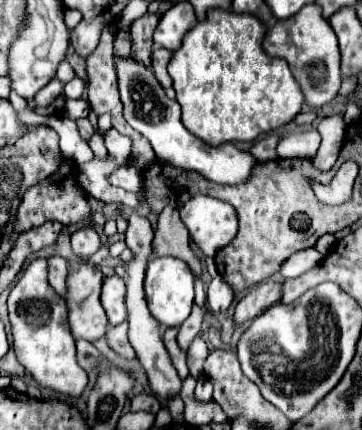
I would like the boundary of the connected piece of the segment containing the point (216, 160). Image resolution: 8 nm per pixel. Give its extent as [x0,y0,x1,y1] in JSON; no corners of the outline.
[117,58,257,184]

